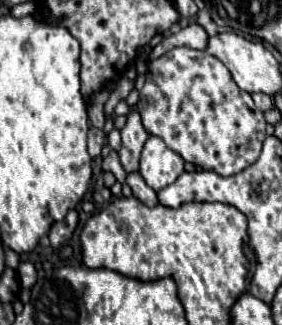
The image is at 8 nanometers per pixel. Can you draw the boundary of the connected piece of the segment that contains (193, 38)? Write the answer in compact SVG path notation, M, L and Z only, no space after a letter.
M195 24L195 26L187 26L187 28L181 28L177 34L169 34L163 38L161 44L157 44L149 54L147 54L147 60L155 60L159 56L163 56L165 52L169 52L173 46L189 46L189 48L195 48L195 50L205 50L205 44L207 44L207 32Z

